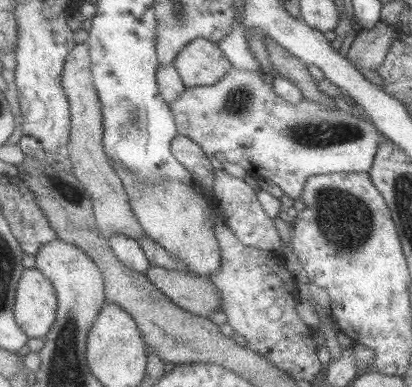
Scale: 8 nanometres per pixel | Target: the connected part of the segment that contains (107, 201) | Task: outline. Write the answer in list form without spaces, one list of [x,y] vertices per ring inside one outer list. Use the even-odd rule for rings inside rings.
[[[77,44],[66,58],[63,68],[62,87],[69,100],[71,112],[71,135],[69,154],[73,164],[72,172],[84,185],[93,202],[93,211],[100,232],[108,238],[112,234],[123,234],[140,240],[144,236],[142,225],[133,213],[129,203],[128,193],[123,182],[112,168],[109,158],[103,148],[103,114],[101,100],[98,97],[92,78],[92,62],[88,44]]]

